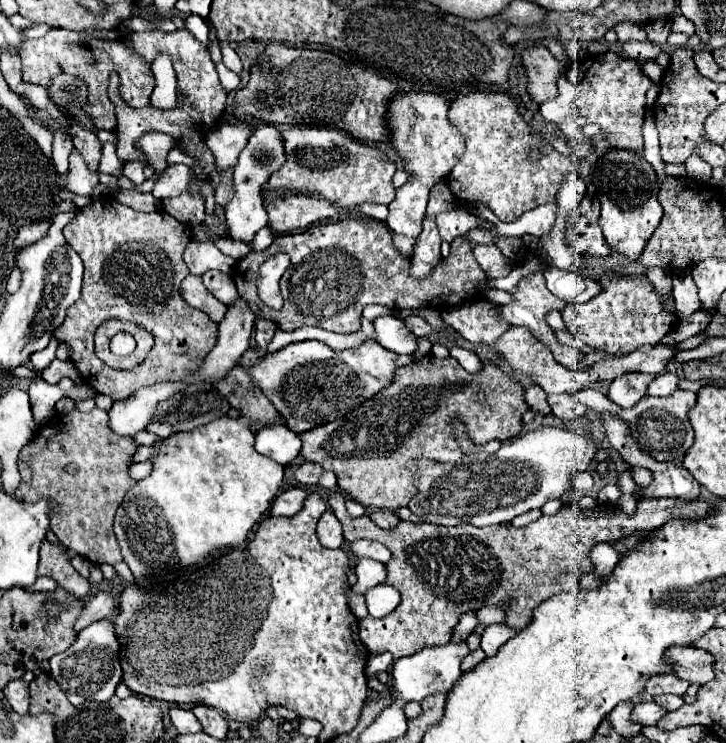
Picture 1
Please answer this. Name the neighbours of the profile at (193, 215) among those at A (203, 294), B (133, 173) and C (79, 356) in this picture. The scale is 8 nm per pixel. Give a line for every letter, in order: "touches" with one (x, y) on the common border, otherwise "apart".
A: apart
B: apart
C: touches (176, 218)

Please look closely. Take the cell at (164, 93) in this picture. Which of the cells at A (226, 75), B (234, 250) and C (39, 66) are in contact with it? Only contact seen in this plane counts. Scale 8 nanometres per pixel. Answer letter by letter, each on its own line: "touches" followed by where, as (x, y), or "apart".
A: apart
B: apart
C: touches (153, 84)

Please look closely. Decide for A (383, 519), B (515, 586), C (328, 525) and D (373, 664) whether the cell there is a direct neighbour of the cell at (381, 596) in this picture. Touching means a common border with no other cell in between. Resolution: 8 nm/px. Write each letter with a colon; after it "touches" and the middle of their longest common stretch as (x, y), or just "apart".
A: apart
B: touches (396, 605)
C: apart
D: apart

